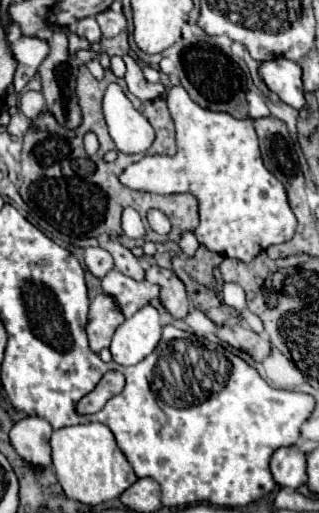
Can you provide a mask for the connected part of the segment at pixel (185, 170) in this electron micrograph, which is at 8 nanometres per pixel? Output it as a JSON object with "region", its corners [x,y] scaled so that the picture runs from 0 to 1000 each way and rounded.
{"region":[[[605,199],[605,207],[549,211],[536,222],[549,244],[555,300],[542,308],[514,308],[489,300],[455,304],[442,316],[411,320],[386,339],[379,355],[411,370],[461,370],[492,378],[542,378],[542,374],[599,374],[624,386],[624,421],[630,433],[611,448],[618,468],[661,491],[680,491],[712,503],[737,503],[749,511],[787,511],[812,491],[837,487],[856,476],[887,476],[918,464],[931,429],[900,394],[900,374],[887,359],[831,327],[806,257],[793,246],[793,230],[743,234],[712,218],[661,218]]]}

